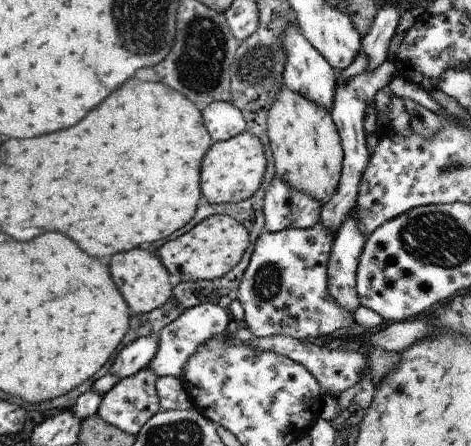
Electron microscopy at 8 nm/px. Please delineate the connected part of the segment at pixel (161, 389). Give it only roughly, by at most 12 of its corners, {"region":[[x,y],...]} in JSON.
{"region":[[169,375],[157,382],[161,410],[195,408],[184,379]]}

